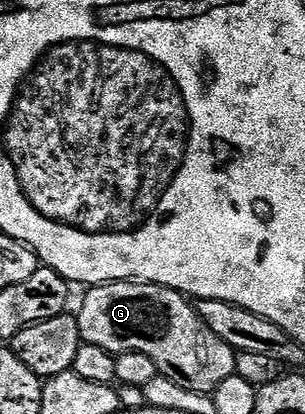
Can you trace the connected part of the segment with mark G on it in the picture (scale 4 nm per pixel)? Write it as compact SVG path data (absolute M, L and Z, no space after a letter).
M112 281L88 288L86 293L87 298L84 299L83 306L77 310L79 330L86 344L101 347L101 351L109 351L116 355L149 355L149 359L157 363L162 376L198 393L214 394L219 384L236 374L236 350L226 345L217 335L213 335L213 331L209 331L209 327L199 317L198 308L176 289L166 289L163 285L149 285L141 281Z

